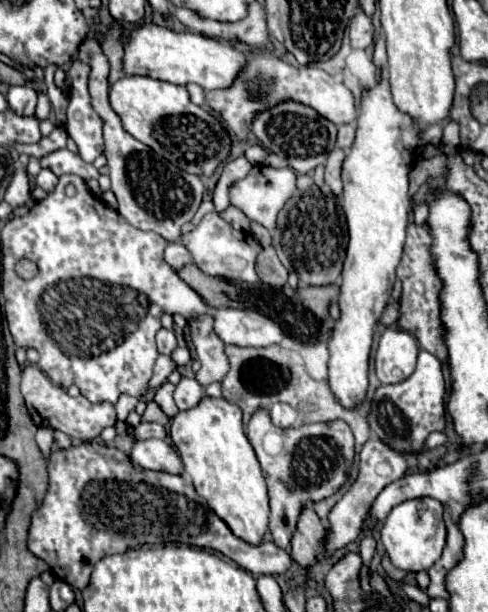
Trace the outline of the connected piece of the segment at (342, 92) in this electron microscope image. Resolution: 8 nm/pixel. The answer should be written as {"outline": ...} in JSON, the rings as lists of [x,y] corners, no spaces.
{"outline":[[[247,51],[247,65],[243,65],[243,73],[235,77],[231,89],[205,91],[205,109],[209,109],[239,143],[247,141],[255,113],[259,113],[259,109],[271,109],[271,105],[279,105],[279,101],[299,101],[335,125],[351,123],[357,117],[351,91],[335,81],[335,77],[317,67],[293,67],[265,51]]]}

